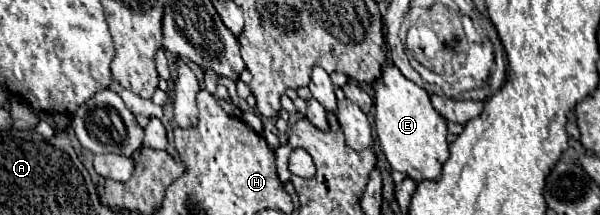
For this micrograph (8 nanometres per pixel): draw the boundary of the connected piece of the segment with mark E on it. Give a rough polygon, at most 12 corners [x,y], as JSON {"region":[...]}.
{"region":[[392,64],[374,80],[392,170],[438,178],[446,120]]}

